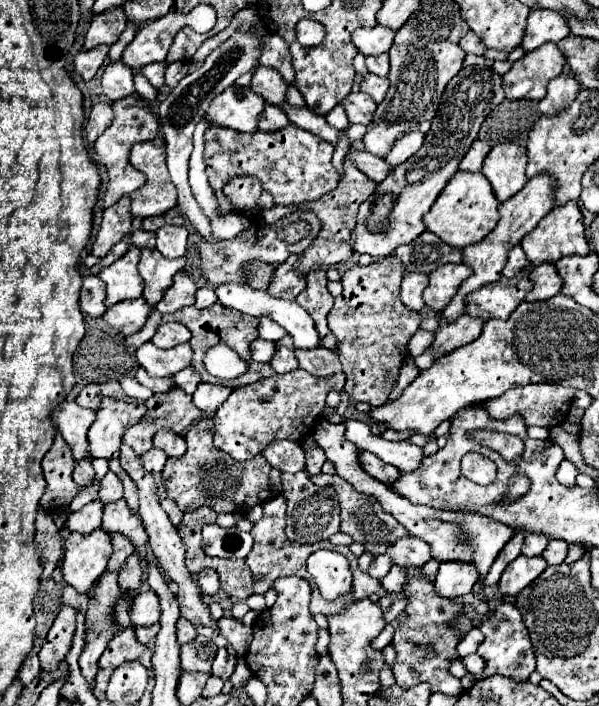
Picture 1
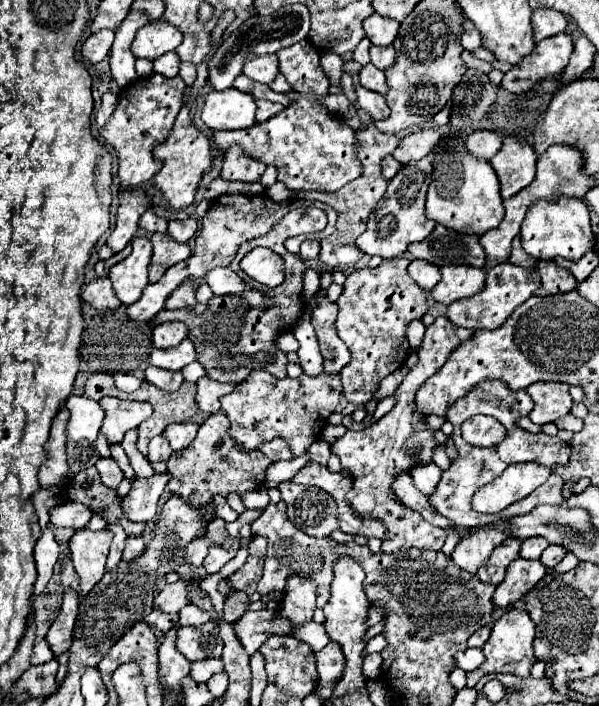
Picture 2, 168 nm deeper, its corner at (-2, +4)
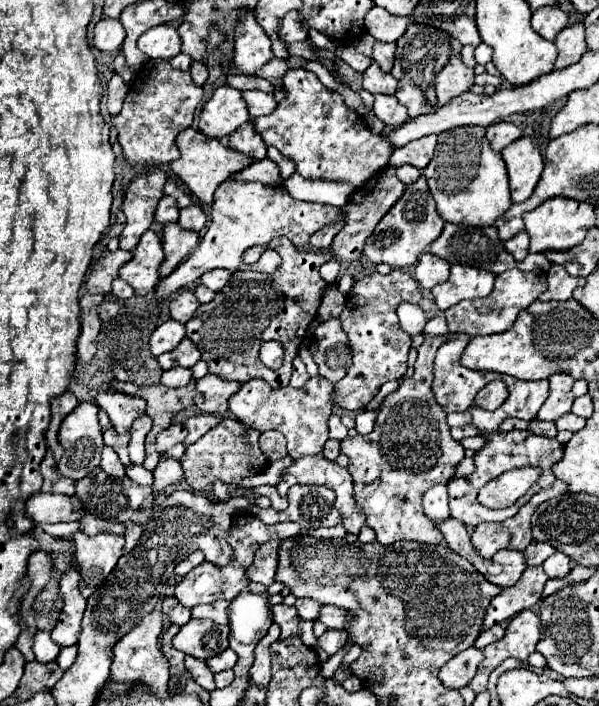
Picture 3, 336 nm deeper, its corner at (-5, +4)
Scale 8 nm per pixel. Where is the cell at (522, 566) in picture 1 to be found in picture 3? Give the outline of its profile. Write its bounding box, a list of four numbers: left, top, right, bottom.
[483,566,547,628]

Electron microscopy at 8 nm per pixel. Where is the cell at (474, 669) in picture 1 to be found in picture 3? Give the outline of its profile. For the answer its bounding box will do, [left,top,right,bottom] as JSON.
[439,646,483,688]

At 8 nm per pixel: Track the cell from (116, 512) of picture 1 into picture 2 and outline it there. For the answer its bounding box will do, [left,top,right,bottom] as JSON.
[122,474,170,522]

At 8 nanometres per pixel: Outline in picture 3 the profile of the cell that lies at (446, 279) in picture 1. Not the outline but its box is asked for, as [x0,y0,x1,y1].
[431,264,495,310]

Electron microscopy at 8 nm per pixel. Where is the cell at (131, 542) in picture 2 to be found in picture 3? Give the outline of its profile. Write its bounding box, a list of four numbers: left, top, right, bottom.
[123,524,141,552]

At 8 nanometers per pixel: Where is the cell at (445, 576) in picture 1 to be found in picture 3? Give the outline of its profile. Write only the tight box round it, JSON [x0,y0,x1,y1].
[471,480,569,558]

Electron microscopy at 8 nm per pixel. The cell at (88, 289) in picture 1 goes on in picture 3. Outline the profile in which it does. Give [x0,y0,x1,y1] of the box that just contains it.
[111,278,133,300]

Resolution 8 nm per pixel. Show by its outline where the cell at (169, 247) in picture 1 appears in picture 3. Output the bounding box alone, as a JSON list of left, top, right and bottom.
[179,204,205,232]

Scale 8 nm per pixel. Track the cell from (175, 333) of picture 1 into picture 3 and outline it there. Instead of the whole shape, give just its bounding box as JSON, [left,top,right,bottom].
[149,320,185,356]

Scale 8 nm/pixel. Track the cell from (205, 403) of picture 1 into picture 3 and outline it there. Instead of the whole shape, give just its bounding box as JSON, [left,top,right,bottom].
[195,374,239,416]

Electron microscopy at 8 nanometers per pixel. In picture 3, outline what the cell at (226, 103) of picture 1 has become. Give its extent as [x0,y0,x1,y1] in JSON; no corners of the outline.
[199,86,251,138]

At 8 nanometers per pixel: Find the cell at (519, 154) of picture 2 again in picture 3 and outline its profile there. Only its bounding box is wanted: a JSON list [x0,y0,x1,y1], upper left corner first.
[501,136,543,200]

